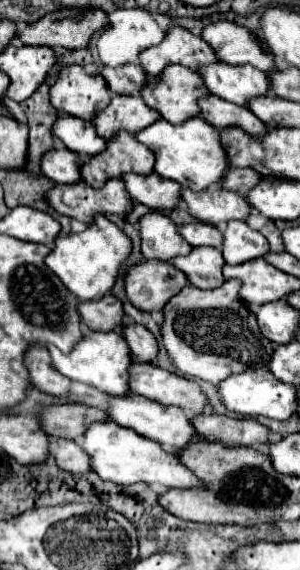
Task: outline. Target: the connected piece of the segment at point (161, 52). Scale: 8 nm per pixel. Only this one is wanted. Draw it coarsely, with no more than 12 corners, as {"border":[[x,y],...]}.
{"border":[[178,24],[166,30],[158,46],[138,58],[148,76],[166,64],[196,70],[216,62],[200,36]]}

